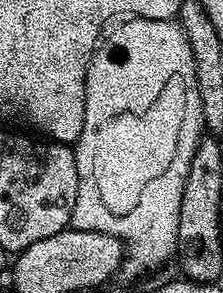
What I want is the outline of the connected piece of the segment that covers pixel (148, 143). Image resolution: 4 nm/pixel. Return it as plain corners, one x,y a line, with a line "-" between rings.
132,17
119,22
120,26
109,32
96,46
92,62
88,64
86,75
86,99
84,100
84,126
82,135
76,142
76,166
78,167
78,195
72,212
71,228
82,231
94,231
114,235
124,243
126,256
122,266
123,276
140,277
151,269
160,269
168,260
176,257
176,232
182,207
182,191
186,183
186,171
190,171
190,159
194,159
194,151
201,137
205,136
204,116
202,115
202,99
198,95
198,79
194,67
194,55
190,51
190,43
184,34
184,28
179,20
146,19

